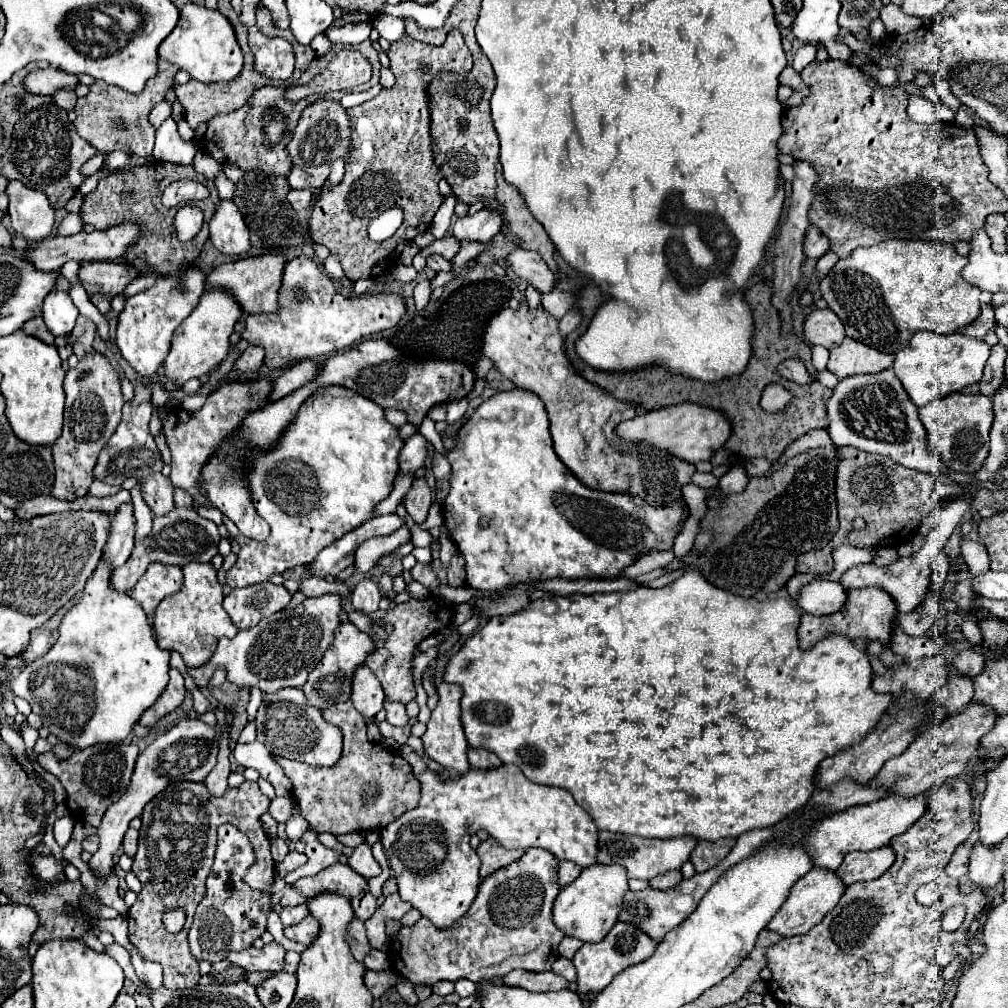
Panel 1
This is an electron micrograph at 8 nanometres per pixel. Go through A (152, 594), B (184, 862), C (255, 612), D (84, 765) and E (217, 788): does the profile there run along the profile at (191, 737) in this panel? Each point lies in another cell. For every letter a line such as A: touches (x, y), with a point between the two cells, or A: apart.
A: apart
B: touches (165, 788)
C: apart
D: touches (124, 791)
E: touches (215, 760)

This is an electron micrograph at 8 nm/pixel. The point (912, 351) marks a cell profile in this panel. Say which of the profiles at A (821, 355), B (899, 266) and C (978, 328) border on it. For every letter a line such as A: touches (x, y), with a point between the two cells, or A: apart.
A: apart
B: touches (923, 330)
C: touches (970, 336)

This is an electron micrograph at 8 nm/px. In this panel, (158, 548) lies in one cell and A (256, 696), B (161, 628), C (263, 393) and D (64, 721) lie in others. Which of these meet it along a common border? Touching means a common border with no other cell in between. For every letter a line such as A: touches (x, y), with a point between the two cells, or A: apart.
A: apart
B: touches (195, 561)
C: touches (188, 493)
D: touches (113, 586)

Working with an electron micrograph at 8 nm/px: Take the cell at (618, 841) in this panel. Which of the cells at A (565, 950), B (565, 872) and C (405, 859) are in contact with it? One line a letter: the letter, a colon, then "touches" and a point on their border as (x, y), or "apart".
A: apart
B: apart
C: touches (596, 846)

